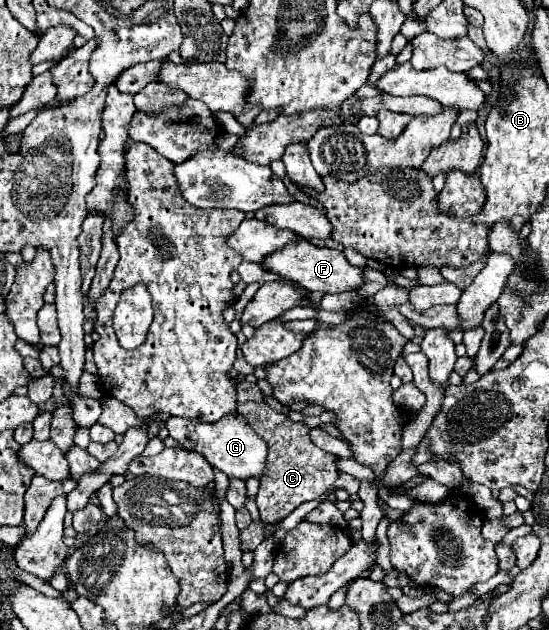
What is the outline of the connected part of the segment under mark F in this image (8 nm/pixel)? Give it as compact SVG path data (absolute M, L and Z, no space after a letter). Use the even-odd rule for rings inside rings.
M297 237L297 241L291 241L291 245L285 245L279 249L279 253L271 253L267 261L261 263L265 269L301 283L309 291L325 291L325 293L341 293L349 289L357 289L363 283L361 269L353 267L345 255L337 249L327 249L327 247L315 247L303 237Z

